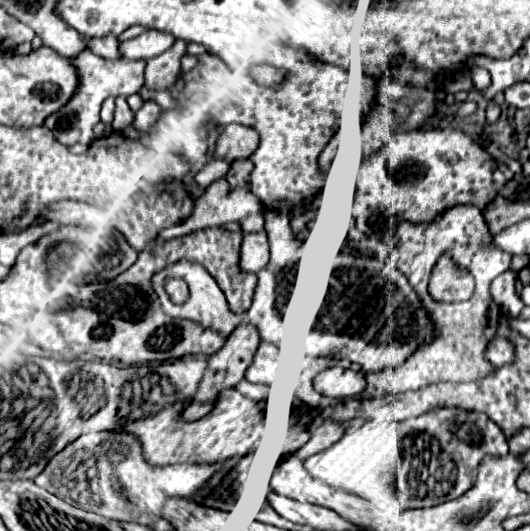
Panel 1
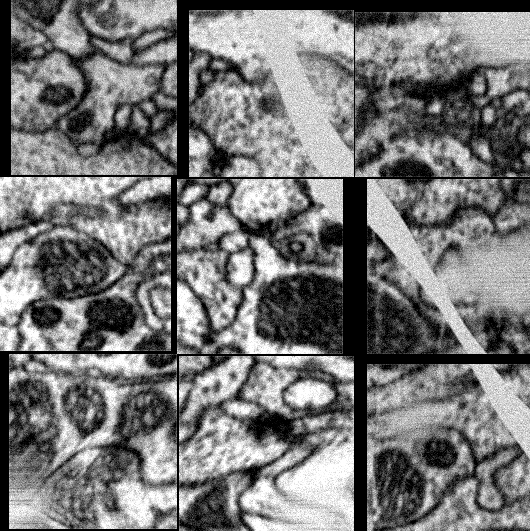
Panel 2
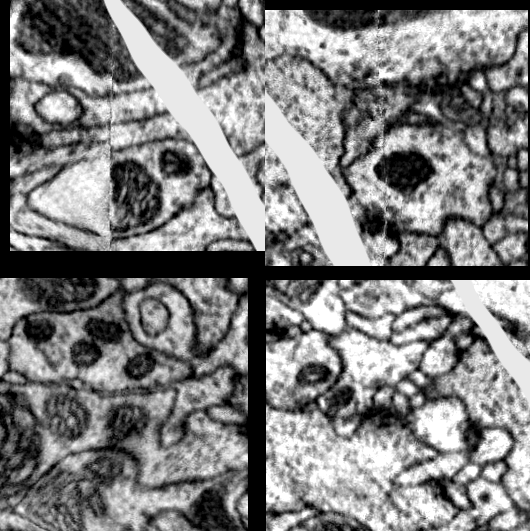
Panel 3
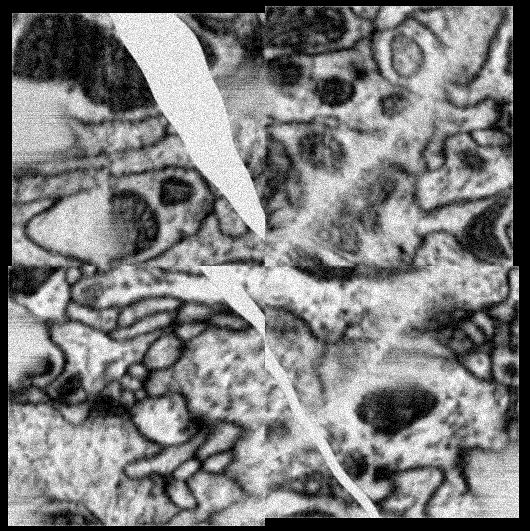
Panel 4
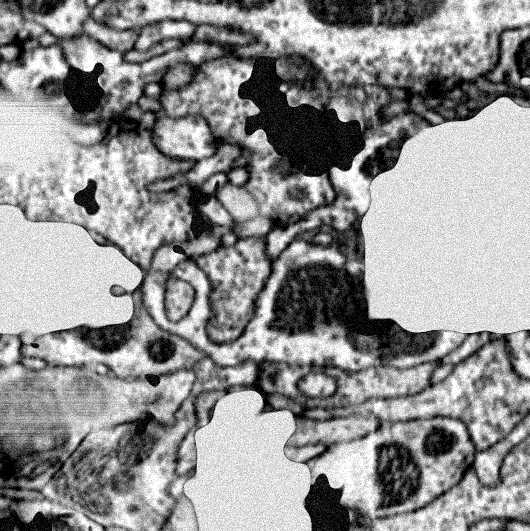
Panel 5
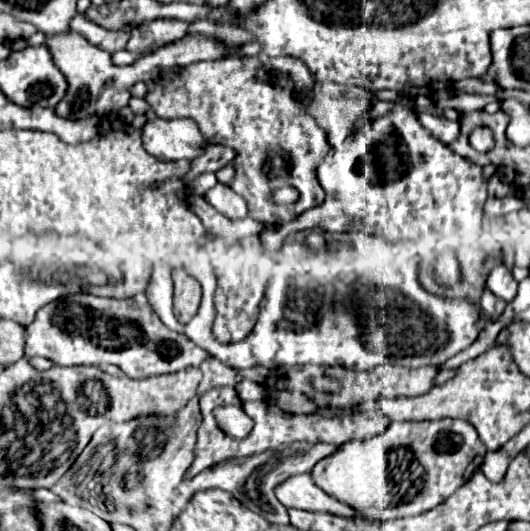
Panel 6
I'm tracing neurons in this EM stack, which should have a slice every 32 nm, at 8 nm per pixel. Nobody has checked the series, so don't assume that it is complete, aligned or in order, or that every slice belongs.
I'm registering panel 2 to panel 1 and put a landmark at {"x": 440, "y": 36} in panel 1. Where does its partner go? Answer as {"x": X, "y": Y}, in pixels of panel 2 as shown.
{"x": 438, "y": 43}

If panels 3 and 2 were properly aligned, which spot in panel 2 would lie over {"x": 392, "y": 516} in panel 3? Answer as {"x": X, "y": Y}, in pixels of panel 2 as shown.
{"x": 122, "y": 231}

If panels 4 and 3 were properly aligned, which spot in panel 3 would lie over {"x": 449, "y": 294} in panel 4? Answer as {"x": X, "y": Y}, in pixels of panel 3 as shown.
{"x": 457, "y": 57}

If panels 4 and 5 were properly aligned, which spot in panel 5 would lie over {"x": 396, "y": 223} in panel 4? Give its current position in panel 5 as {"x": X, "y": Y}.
{"x": 148, "y": 486}

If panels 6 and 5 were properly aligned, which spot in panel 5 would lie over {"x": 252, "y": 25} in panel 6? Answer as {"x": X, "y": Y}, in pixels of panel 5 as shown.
{"x": 261, "y": 25}

